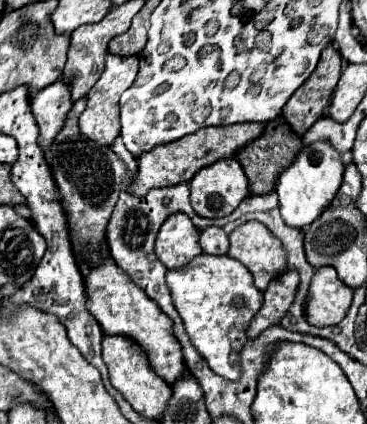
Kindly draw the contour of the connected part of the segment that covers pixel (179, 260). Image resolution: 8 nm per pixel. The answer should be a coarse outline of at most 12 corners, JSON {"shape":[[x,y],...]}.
{"shape":[[183,212],[159,228],[155,256],[167,268],[201,254],[199,230]]}

